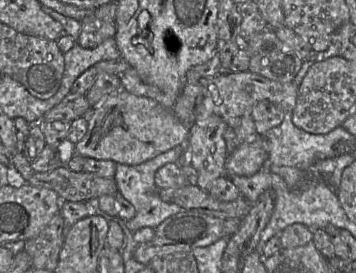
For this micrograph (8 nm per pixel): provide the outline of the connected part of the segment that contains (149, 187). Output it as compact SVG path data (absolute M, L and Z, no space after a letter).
M185 145L176 146L160 155L139 165L116 165L116 173L114 179L117 184L118 191L123 197L129 201L136 210L134 218L129 219L127 229L133 233L144 227L156 228L167 218L184 210L177 204L164 202L159 196L160 188L155 183L155 174L162 166L168 163L179 163Z

